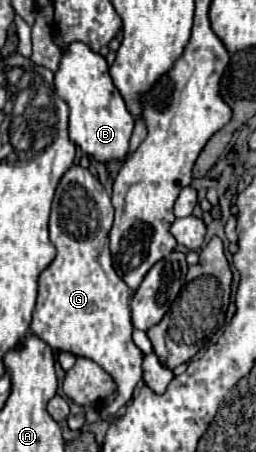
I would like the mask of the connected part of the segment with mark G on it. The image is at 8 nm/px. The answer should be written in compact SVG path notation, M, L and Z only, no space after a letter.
M72 165L58 183L52 201L50 213L50 241L56 247L56 259L46 267L40 275L38 303L32 319L32 333L48 343L54 351L72 353L76 357L86 357L96 361L118 385L116 399L100 411L102 418L111 417L132 399L132 391L136 383L142 379L142 359L144 353L132 341L132 319L130 319L130 289L116 275L112 265L112 255L108 249L108 233L112 229L114 207L110 203L110 195L102 187L102 183L84 167Z

